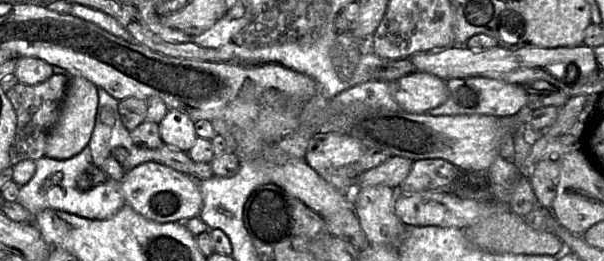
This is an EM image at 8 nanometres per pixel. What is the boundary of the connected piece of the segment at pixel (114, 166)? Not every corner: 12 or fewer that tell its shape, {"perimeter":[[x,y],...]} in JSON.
{"perimeter":[[97,87],[89,147],[108,178],[159,162],[156,149],[135,145],[119,100]]}

